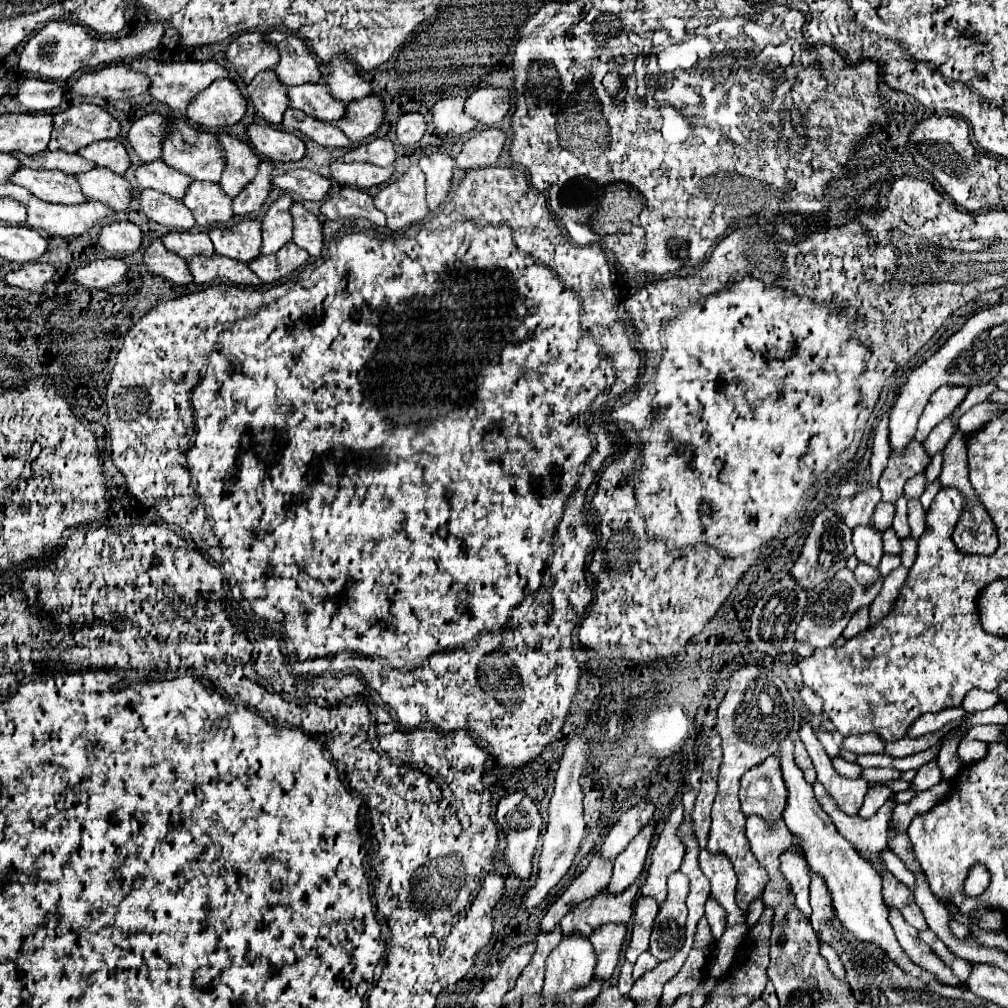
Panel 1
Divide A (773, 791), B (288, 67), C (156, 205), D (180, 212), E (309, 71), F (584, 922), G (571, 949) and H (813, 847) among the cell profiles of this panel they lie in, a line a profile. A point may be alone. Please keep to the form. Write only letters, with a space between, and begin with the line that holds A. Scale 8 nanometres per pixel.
A
B E
C D
F
G
H

